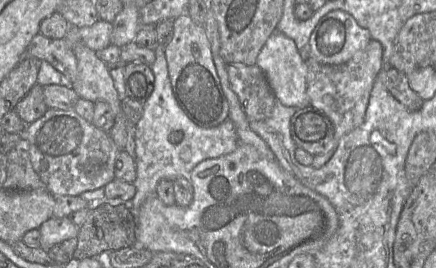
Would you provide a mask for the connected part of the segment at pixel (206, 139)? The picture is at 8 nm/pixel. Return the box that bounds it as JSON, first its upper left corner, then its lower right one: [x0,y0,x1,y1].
[130,46,240,222]

